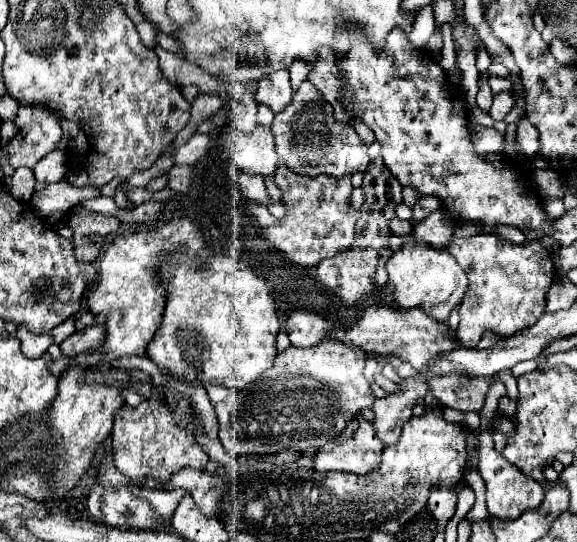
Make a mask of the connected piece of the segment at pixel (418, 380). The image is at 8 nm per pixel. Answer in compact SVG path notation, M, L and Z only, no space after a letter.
M426 375L404 379L398 383L400 391L392 393L384 399L374 401L374 429L378 429L378 437L388 445L396 443L402 433L402 425L412 417L412 407L422 399L430 389L426 385Z

